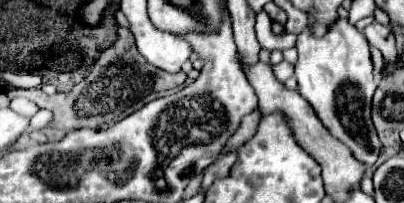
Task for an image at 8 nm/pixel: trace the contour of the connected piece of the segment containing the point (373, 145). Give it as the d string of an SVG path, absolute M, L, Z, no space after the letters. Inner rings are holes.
M337 19L327 35L315 39L309 31L303 31L297 39L299 61L295 67L297 91L315 109L325 129L343 141L353 157L365 165L373 165L381 153L381 141L371 121L371 97L377 89L373 77L373 63L369 55L367 39L349 25L347 19Z

